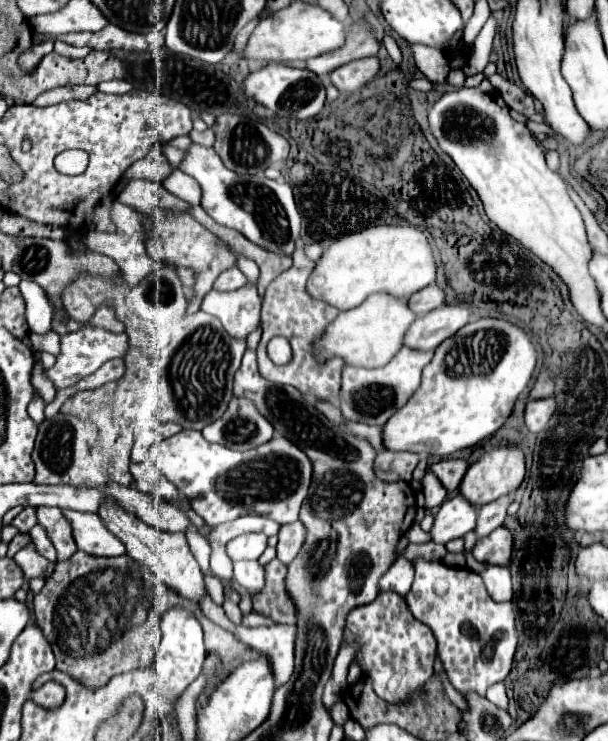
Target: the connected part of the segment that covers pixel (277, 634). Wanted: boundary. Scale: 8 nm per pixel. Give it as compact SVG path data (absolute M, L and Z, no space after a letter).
M268 625L268 627L254 627L254 629L240 629L242 641L264 653L272 667L276 677L276 687L286 683L294 671L294 641L296 641L296 625Z

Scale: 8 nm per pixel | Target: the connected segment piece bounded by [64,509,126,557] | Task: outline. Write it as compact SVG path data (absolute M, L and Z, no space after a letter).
M64 509L64 515L74 527L74 539L80 551L94 557L118 557L126 553L122 541L118 541L118 537L114 537L114 533L110 533L106 525L102 525L98 515L70 509Z

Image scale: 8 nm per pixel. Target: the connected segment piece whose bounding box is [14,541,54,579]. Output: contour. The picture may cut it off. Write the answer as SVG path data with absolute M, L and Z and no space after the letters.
M30 541L24 549L20 549L14 555L14 561L22 567L26 579L32 579L32 577L50 577L50 573L54 571L54 563L50 563L44 555L40 555L36 551L34 541Z

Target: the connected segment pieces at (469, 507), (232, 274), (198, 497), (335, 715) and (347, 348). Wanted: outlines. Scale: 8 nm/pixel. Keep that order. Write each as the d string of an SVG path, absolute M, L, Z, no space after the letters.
M456 495L442 503L434 519L434 527L430 531L432 541L444 545L456 537L464 537L468 531L474 529L476 521L478 521L478 509L462 495Z
M232 267L228 271L224 271L216 281L214 281L213 288L218 291L234 291L234 289L240 289L242 285L246 285L248 279L246 275L238 269L238 267Z
M182 429L180 433L170 437L170 449L152 449L152 459L156 467L164 473L164 477L168 477L190 499L190 505L194 507L194 511L210 527L234 521L250 513L264 515L268 519L274 519L280 525L292 523L298 519L300 505L306 499L310 481L312 481L312 463L308 461L308 455L282 435L274 435L270 443L258 445L250 451L232 451L224 445L208 443L200 431Z
M338 701L338 705L332 705L330 711L332 711L332 719L334 719L334 723L344 725L344 723L348 721L348 709L346 709L344 701Z
M374 293L362 305L342 311L336 321L326 327L324 337L316 343L316 353L320 353L322 359L338 355L346 361L346 365L382 367L398 353L398 349L402 349L402 337L414 319L418 319L418 315L414 315L408 307L408 299L390 297L388 293Z

